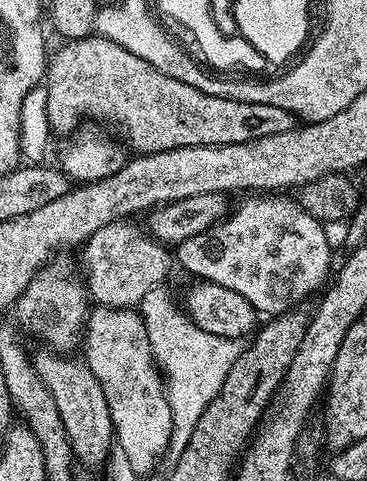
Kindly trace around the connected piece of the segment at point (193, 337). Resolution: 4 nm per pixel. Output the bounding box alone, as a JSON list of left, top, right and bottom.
[137,286,241,454]

